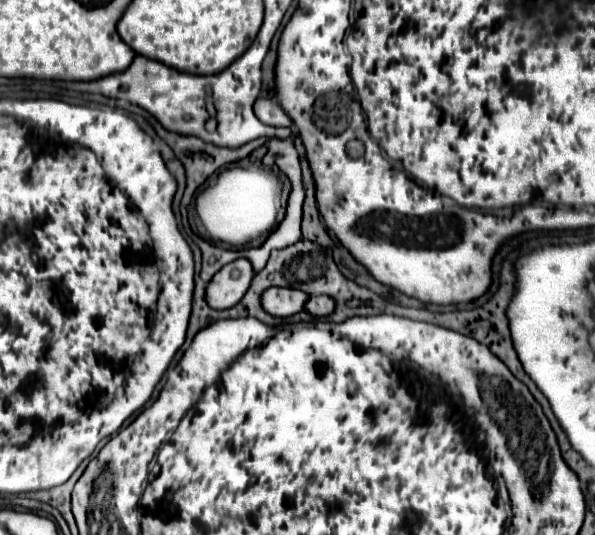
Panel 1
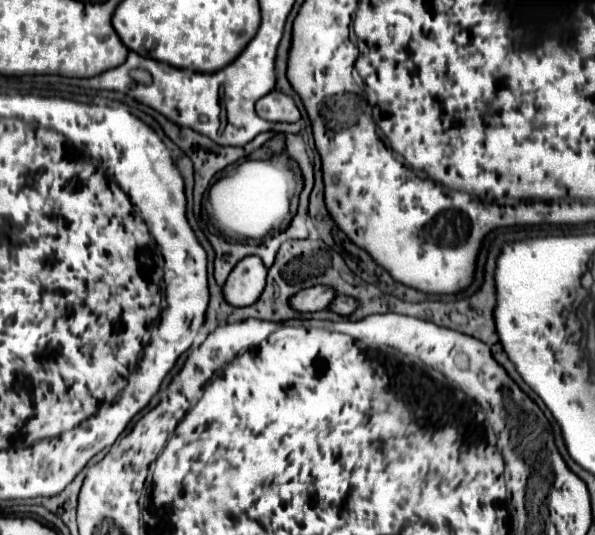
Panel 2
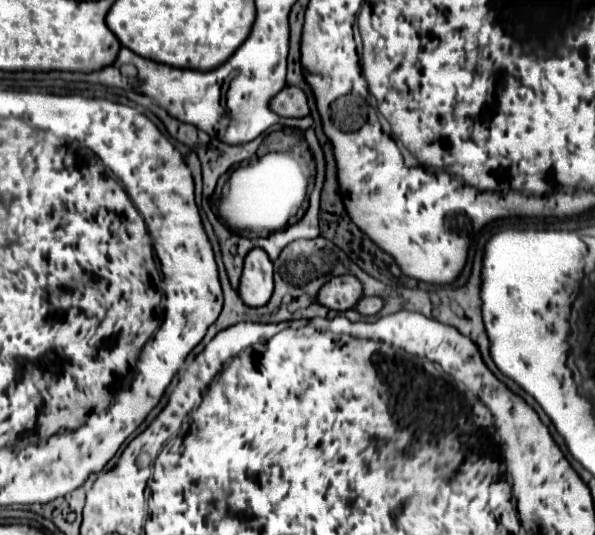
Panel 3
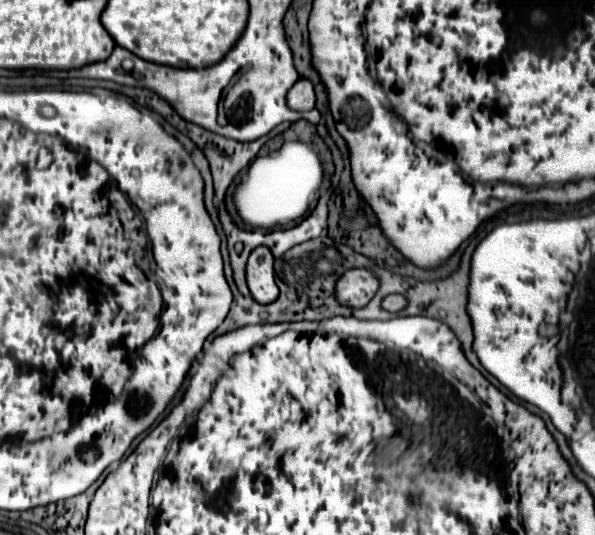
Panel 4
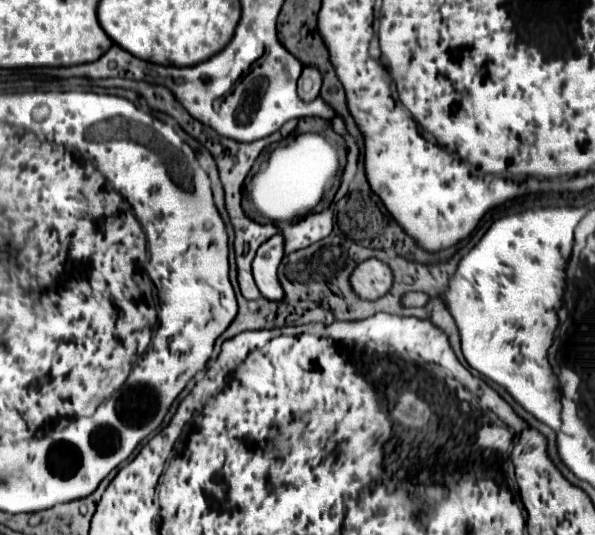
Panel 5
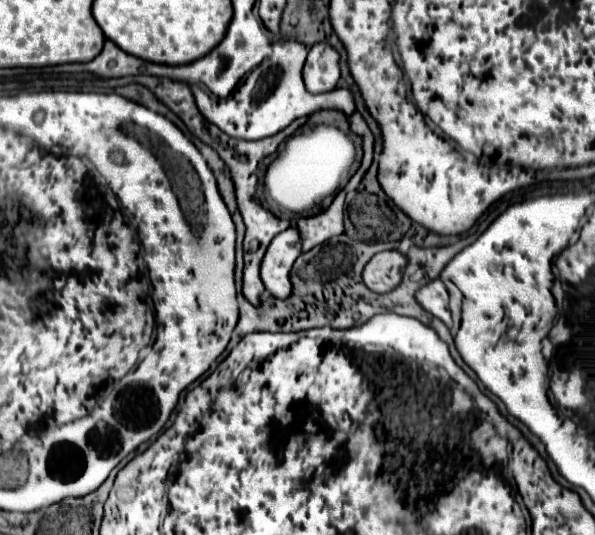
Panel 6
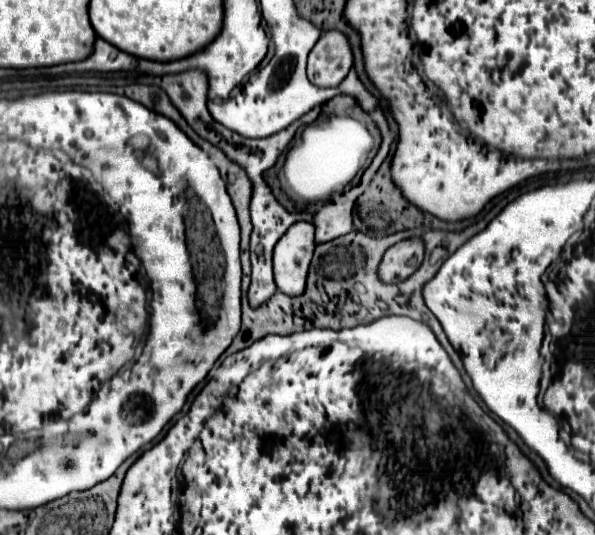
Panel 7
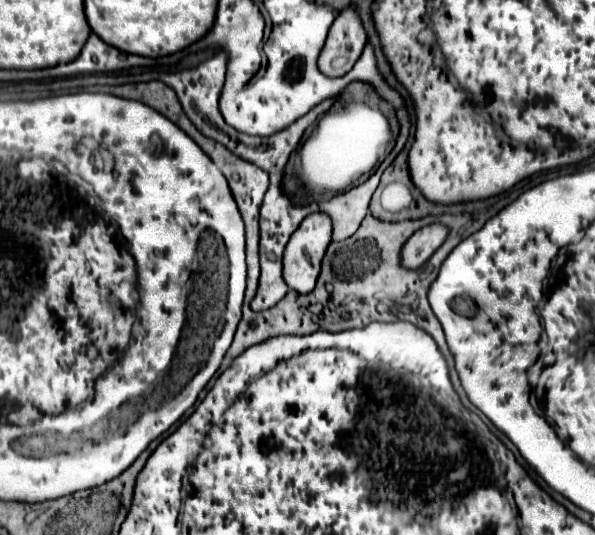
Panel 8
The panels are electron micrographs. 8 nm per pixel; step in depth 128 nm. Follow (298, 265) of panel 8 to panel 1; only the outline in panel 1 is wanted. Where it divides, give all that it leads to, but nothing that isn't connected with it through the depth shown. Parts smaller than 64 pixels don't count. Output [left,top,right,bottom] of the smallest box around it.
[206,258,254,310]

